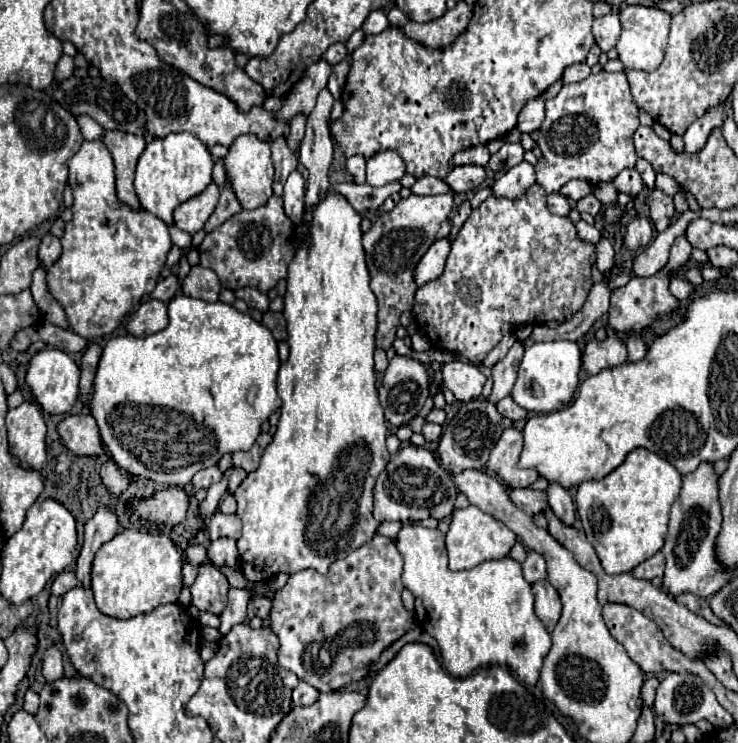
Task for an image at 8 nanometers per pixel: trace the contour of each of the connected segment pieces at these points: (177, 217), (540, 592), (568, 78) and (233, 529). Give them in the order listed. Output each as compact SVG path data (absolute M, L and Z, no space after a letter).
M211 184L205 192L201 192L199 196L195 196L175 208L175 212L173 212L175 226L189 234L199 232L205 226L205 222L209 220L209 216L213 214L217 200L219 200L219 188L215 184Z
M535 582L533 584L535 596L535 614L545 624L547 632L553 632L557 620L561 618L561 598L559 592L549 582Z
M573 64L573 66L569 66L565 72L563 72L563 82L565 84L575 84L575 82L581 82L581 80L585 80L587 76L591 74L591 68L587 66L587 64Z
M217 510L217 512L209 518L207 530L209 530L211 540L217 540L217 538L221 538L221 536L239 540L239 538L241 538L241 520L239 520L235 514L223 514L223 512Z

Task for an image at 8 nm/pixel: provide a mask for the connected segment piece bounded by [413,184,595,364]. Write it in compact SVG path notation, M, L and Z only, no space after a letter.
M533 184L525 196L517 200L489 196L477 210L471 212L459 230L455 242L451 244L451 254L443 274L417 290L413 314L433 348L447 350L473 364L481 364L501 338L519 326L569 320L587 298L593 262L595 248L577 238L575 226L569 218L549 212L545 204L545 190L539 184Z

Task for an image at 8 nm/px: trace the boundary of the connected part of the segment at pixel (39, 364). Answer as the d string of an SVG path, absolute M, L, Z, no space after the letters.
M45 348L31 358L25 382L31 386L31 392L41 404L45 414L67 414L77 402L79 374L81 374L81 368L75 364L75 360L67 352L57 348Z

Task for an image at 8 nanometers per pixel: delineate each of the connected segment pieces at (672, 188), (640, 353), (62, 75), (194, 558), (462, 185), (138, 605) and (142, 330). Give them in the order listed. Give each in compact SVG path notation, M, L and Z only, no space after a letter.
M657 174L655 186L657 186L659 190L663 190L665 194L669 194L669 196L673 196L673 194L679 192L679 184L677 184L671 176L665 176L665 174Z
M629 336L627 338L627 352L629 352L629 360L635 362L635 360L641 360L645 356L647 346L639 336Z
M63 54L61 60L57 62L57 68L55 68L55 80L61 82L61 80L67 80L69 76L73 76L73 58Z
M189 544L185 550L185 558L191 566L197 566L207 560L207 548L203 544Z
M455 166L447 174L445 184L449 184L453 192L469 192L469 190L475 190L485 178L487 174L485 174L485 168L481 166Z
M123 530L95 554L91 570L95 604L103 614L113 618L149 614L161 604L177 602L183 586L181 570L183 556L169 536L147 530Z
M149 300L145 304L141 304L135 312L131 312L127 316L127 324L125 330L131 336L147 336L153 332L159 332L161 328L165 328L167 324L167 306L159 300Z

